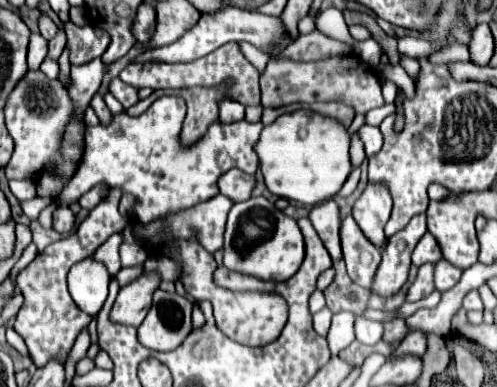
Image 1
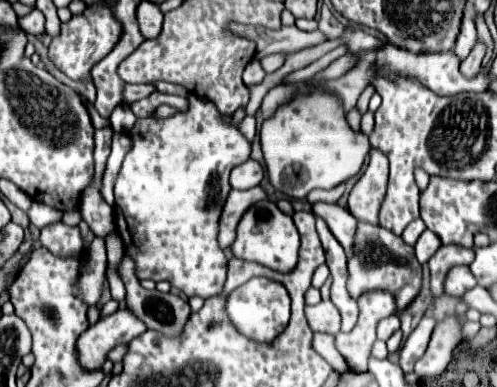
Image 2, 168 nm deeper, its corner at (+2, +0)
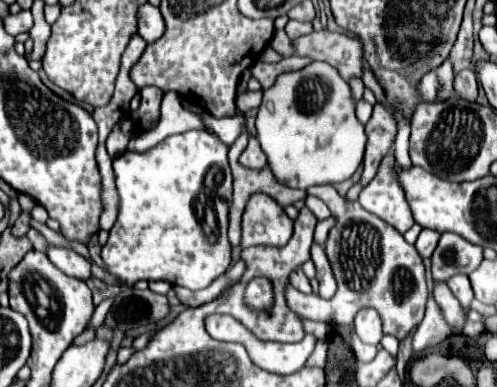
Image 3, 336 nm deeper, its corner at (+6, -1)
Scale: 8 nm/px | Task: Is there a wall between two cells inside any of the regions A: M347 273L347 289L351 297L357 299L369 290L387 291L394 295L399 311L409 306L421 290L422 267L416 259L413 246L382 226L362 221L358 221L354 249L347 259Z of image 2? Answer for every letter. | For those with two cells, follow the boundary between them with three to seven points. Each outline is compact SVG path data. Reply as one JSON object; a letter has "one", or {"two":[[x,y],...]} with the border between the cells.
{"A":"one"}

